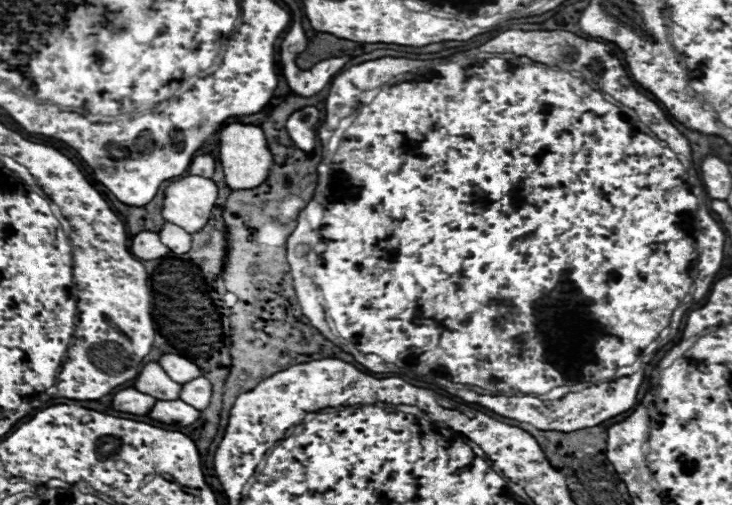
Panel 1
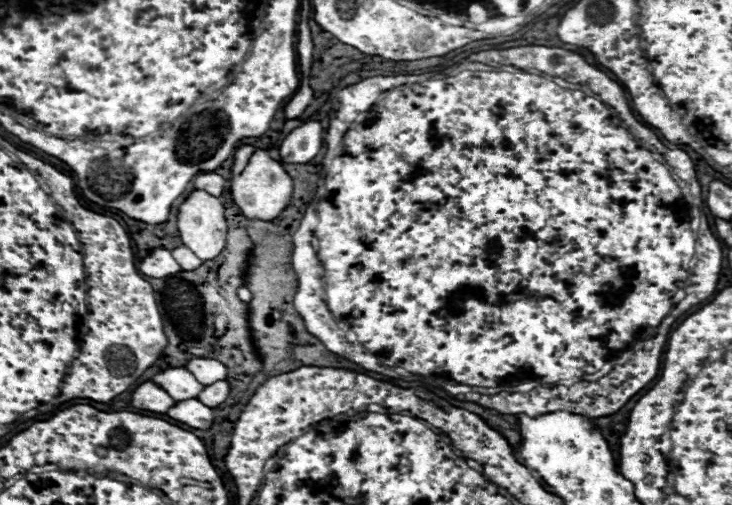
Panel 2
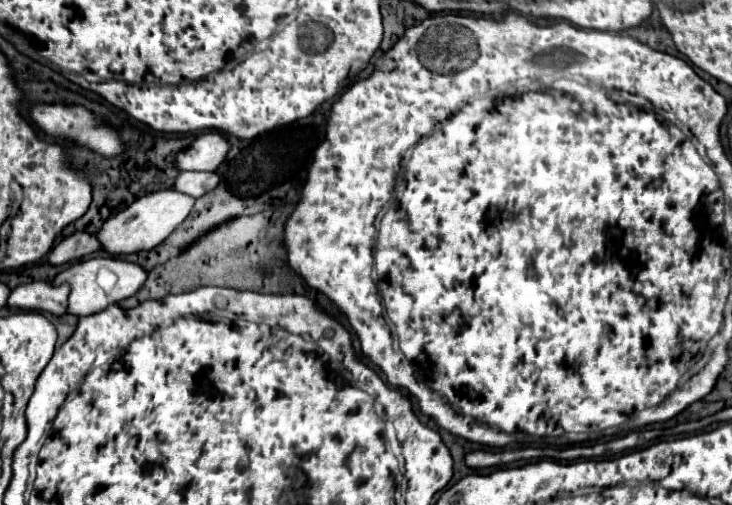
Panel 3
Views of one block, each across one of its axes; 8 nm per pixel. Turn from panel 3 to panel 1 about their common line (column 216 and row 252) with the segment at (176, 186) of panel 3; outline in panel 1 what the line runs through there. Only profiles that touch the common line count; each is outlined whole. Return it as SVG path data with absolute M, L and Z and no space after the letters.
M164 222L162 230L160 230L160 238L176 256L186 254L192 246L192 236L172 222Z

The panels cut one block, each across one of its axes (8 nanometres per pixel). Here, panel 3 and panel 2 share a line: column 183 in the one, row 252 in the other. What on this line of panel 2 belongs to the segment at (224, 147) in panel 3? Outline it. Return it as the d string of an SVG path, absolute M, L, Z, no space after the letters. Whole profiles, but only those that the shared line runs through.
M156 248L140 262L140 272L150 278L172 278L182 272L178 262L172 258L170 250Z

